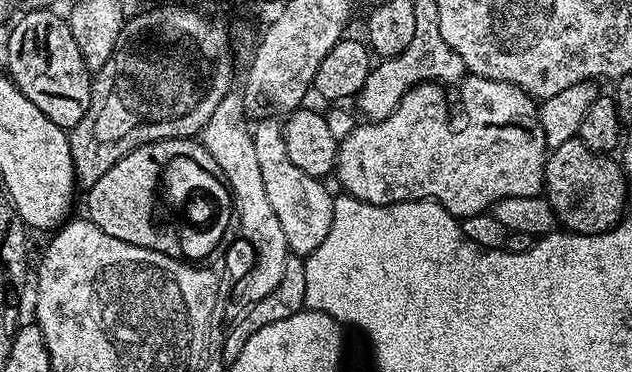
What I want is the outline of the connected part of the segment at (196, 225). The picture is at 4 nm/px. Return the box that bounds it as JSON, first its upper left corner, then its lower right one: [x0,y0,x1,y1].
[115,137,226,257]

